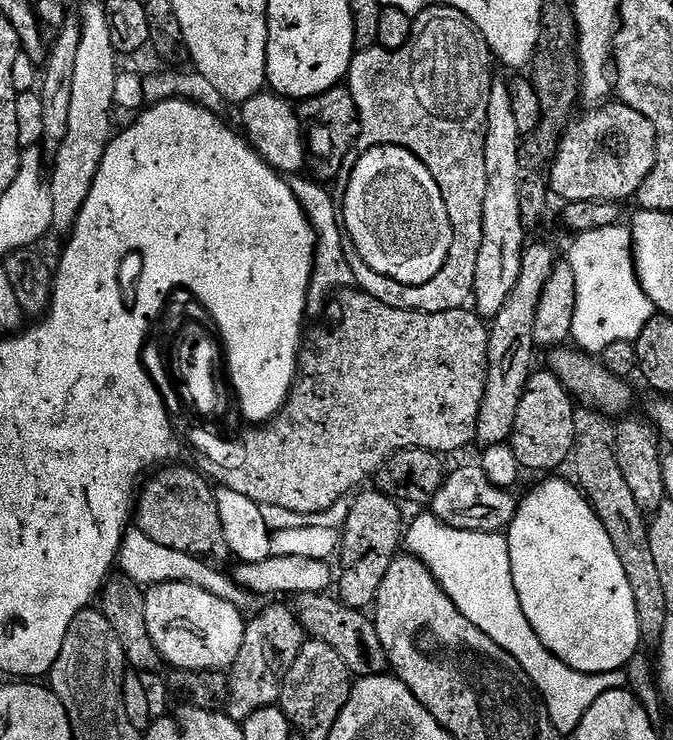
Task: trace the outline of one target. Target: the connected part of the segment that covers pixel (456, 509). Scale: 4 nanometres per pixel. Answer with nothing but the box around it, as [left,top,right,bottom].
[430,463,518,533]

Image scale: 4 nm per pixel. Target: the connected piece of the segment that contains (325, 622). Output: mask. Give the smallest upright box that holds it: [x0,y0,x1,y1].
[294,594,389,677]

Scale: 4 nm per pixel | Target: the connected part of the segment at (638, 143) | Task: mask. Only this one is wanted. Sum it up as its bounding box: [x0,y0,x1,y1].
[550,102,656,202]

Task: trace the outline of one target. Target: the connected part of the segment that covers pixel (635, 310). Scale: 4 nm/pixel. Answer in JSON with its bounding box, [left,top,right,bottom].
[566,223,654,354]

